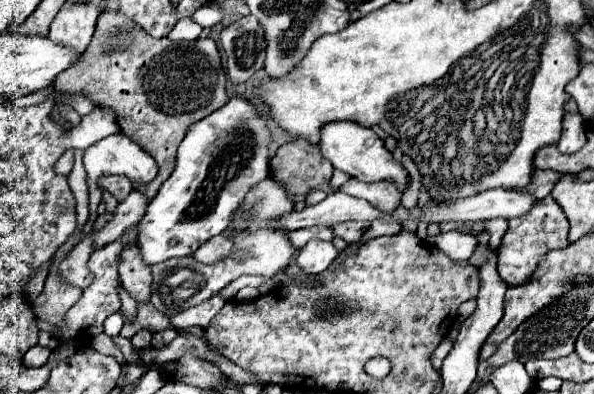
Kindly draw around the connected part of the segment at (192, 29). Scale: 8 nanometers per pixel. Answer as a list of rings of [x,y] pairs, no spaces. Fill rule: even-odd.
[[[180,18],[176,26],[170,32],[170,40],[180,42],[180,40],[196,40],[202,32],[202,26],[198,26],[192,18]]]

